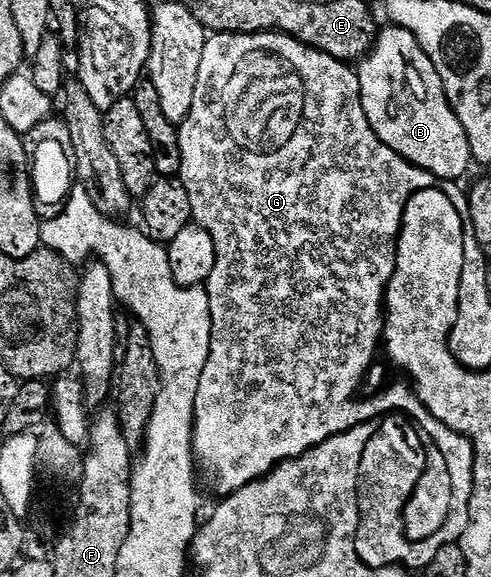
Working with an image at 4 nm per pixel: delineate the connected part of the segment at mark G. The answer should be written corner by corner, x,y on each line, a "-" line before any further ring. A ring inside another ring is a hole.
262,32
262,33
213,33
208,38
203,47
203,60
199,62
199,83
195,83
195,100
191,103
191,111
187,115
187,119
182,121
179,126
179,147
181,148
181,172
179,179
187,187
187,195
191,195
191,207
193,208
193,221
200,225
201,228
206,229
213,237
215,243
215,271
211,271
207,282
209,290
209,306
211,307
211,347
207,355
207,363
203,367
203,375
199,375
199,391
195,395
195,415
193,416
193,455
196,464
209,477
214,477
217,480
217,489
221,495
228,495
239,491
243,487
247,487
253,481
259,481
262,477
266,477
274,469
275,466
283,464
284,461
295,459
299,455
303,455
307,451
311,451
319,443
323,443
327,439
331,439
335,435
345,433
349,429
356,430
357,420
367,409
366,402
359,399
353,401
353,396
361,389
361,380
365,377
365,372
373,365
373,360
377,357
377,349
382,348
383,334
385,332
385,315
386,310
383,308
385,304
385,290
388,286
389,280
393,278
393,272
397,269
397,237
401,234
401,224
403,223
403,215
405,214
407,204
411,199
418,194
420,190
435,190
439,188
445,194
446,198
450,200
450,204
454,204
455,219
461,224
468,224
470,219
469,199
468,194
461,189
458,182
442,181
440,182
437,177
431,175
430,172
423,171
421,168
415,167
411,162
404,161
395,151
391,151
391,147
387,147
375,135
375,131
371,127
371,123
367,123
367,115
363,111
363,103
361,102
361,92
359,91
359,79
356,72
346,62
337,61
325,53
321,53
317,49
310,49
303,42
297,41
291,36
286,36
281,32
-
221,53
229,53
229,62
226,65
221,65
-
251,57
257,61
257,65
251,65
-
233,73
251,73
249,79
259,79
259,87
255,87
253,97
255,99
263,99
267,91
277,91
275,87
279,85
279,89
285,87
285,79
287,83
299,83
301,87
301,111
299,111
299,119
297,125
291,133
231,133
229,123
227,123
227,83
229,79
233,79

